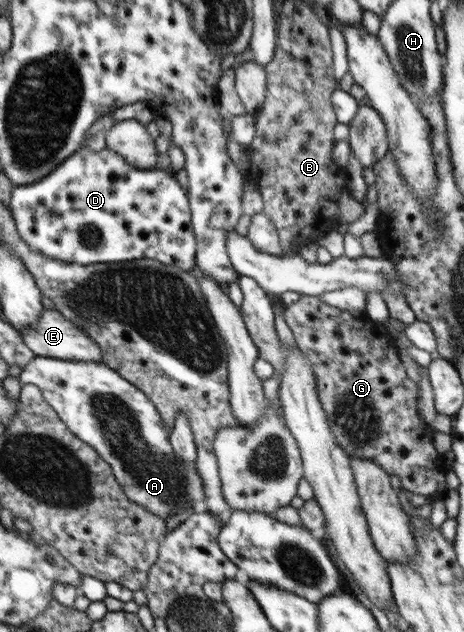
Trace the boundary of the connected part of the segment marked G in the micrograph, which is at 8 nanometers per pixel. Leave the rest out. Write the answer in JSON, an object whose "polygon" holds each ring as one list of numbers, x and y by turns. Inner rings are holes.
{"polygon":[[306,295,285,306,283,315,294,334,298,350,313,369,318,397,327,413,329,428,345,454,366,458,378,464,388,475,398,476,401,488,409,493,433,494,446,488,445,472,441,470,448,463,433,445,435,430,422,419,418,409,418,386,406,373,393,336,384,323,373,321,366,314,355,317,325,304,317,296]]}

